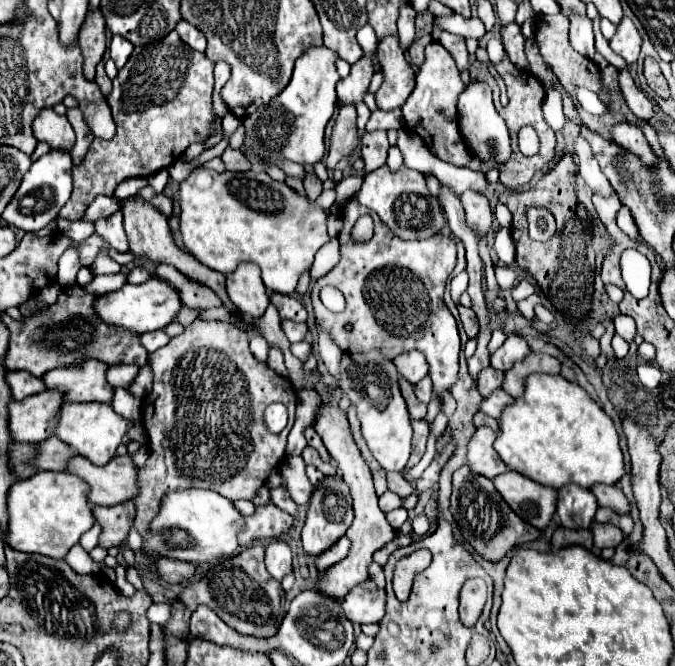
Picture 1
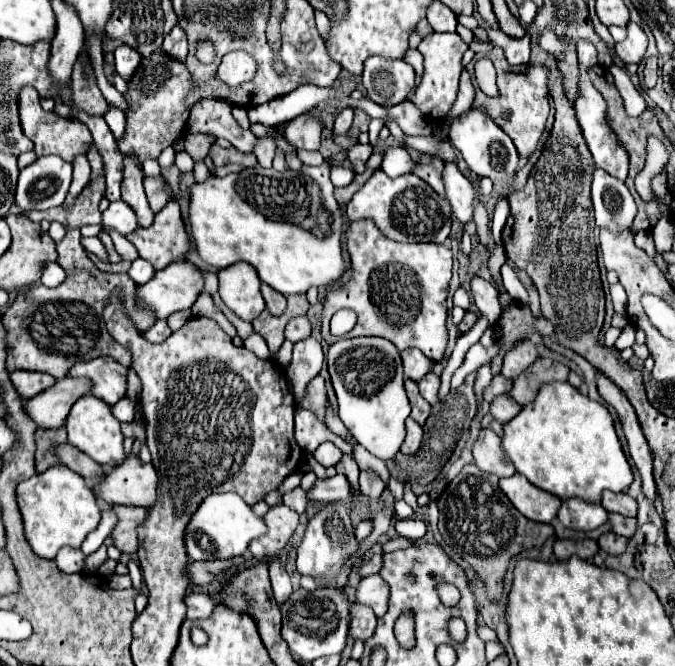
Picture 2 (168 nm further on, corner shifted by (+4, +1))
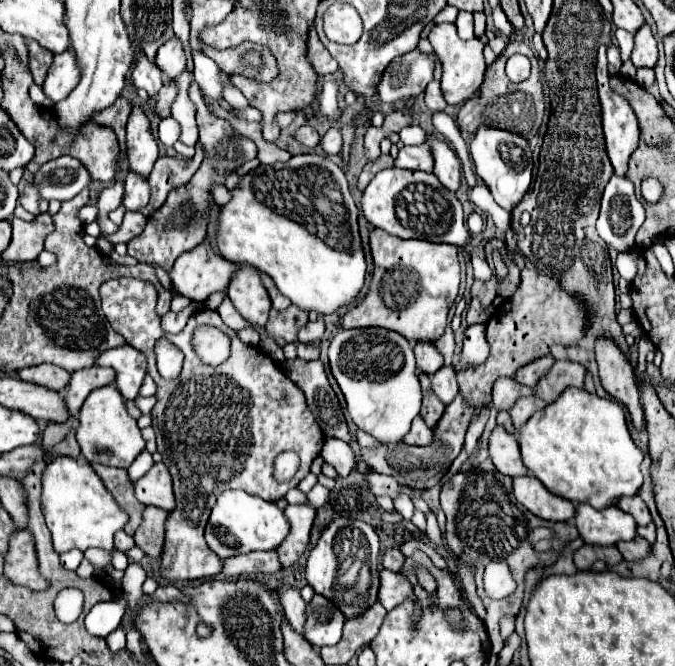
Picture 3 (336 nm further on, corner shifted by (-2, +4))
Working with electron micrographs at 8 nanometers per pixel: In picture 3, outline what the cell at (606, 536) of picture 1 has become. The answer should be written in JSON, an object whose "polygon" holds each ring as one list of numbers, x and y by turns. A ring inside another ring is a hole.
{"polygon":[[635,537,635,539,631,539,631,541,621,541,621,543,617,543,617,549,621,551,623,559,635,561,635,559,643,559,643,557,651,551,651,545,649,545,643,537]]}

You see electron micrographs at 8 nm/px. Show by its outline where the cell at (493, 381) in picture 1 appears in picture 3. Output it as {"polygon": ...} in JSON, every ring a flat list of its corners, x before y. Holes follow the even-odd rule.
{"polygon":[[501,377,497,379,497,383,493,385,493,401,491,405,497,409,497,411,509,411,513,407,513,403,523,397,523,395,531,395,533,389,531,387,525,387,521,383,517,383,515,379,511,377]]}

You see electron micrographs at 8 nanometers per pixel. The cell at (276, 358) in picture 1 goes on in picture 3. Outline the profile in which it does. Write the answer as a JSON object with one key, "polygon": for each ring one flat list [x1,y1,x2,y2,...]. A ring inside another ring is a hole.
{"polygon":[[287,307,285,311,277,311,277,309,271,309,271,315,269,315,269,321,265,325,265,331,267,335,279,345,287,345,287,343,293,343,297,341,297,331,309,321,309,313,307,311,301,311,299,307]]}

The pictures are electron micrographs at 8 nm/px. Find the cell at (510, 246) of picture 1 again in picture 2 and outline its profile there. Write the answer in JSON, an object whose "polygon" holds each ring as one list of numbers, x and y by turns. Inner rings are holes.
{"polygon":[[471,108,469,112,465,112,453,120,451,130,449,130,449,140,461,152,463,160,469,164,469,168,477,176,489,178,493,182,493,190,497,194,497,204,495,204,491,232,493,232,495,242,501,246,501,230,509,216,507,196,515,188,515,172,517,172,517,162,519,162,517,148,511,142,511,138,499,126,495,126,495,122,491,122,491,118,487,118,487,114,481,114,481,110,475,110,475,108]]}

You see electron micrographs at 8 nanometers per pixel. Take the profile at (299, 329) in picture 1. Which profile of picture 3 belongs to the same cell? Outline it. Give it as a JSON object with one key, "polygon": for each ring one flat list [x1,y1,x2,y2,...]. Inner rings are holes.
{"polygon":[[315,319,315,321,309,321,305,327,301,327,299,331,299,341,301,343,309,343,309,341,317,341,323,337,323,331,325,331,325,325,323,325,323,319]]}

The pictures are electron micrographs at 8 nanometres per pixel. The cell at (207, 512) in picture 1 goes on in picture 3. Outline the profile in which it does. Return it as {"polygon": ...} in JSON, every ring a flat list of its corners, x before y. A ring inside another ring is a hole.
{"polygon":[[229,489,217,497,209,523,205,527,205,541,211,551,215,551,221,559,227,559,241,553,275,549,287,537,287,533,289,533,289,523,283,511,277,509,275,503,257,499,239,489]]}

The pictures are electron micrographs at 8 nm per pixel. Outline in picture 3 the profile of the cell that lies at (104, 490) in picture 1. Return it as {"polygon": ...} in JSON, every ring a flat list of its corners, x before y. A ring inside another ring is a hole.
{"polygon":[[155,463,139,481,135,481,135,497,143,505,153,505,165,511,171,511,175,507,171,475,163,463]]}

